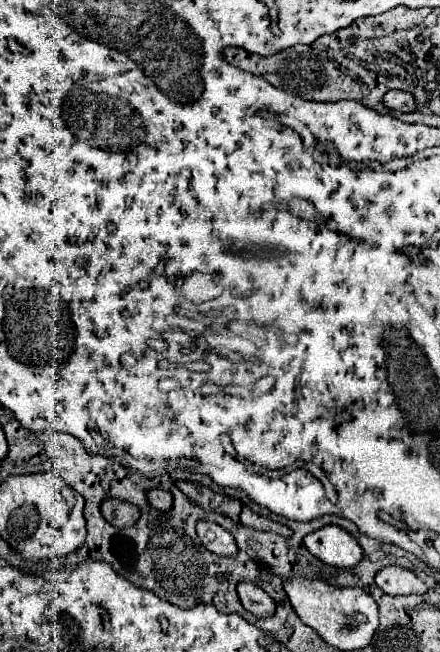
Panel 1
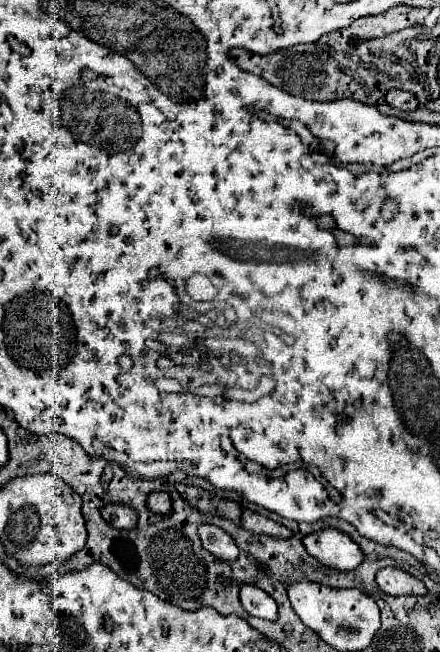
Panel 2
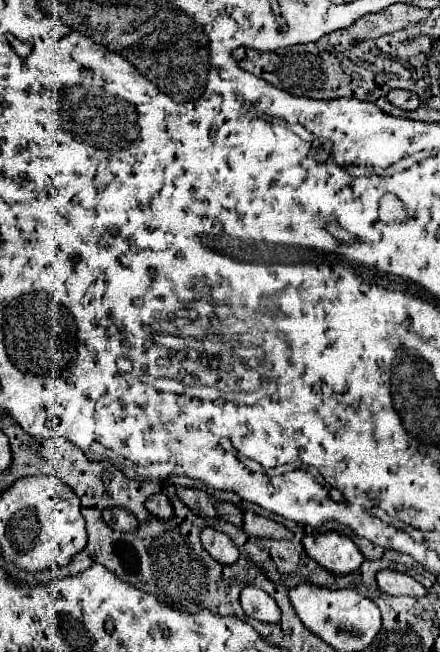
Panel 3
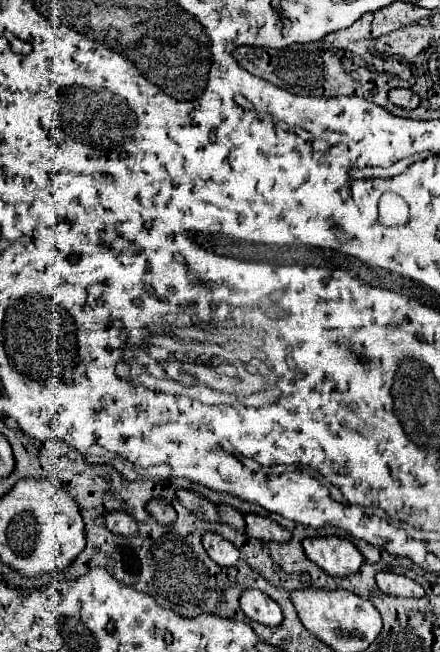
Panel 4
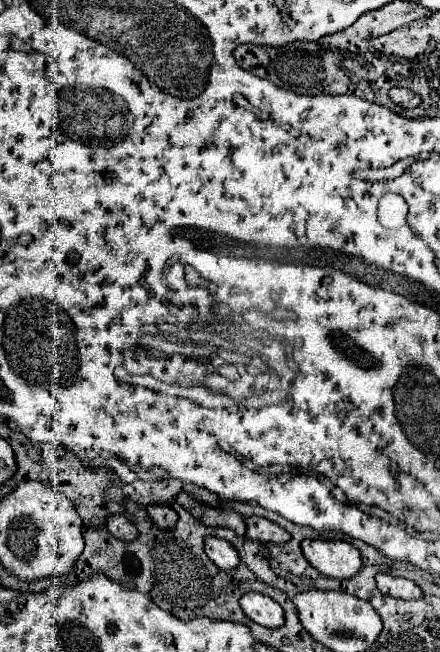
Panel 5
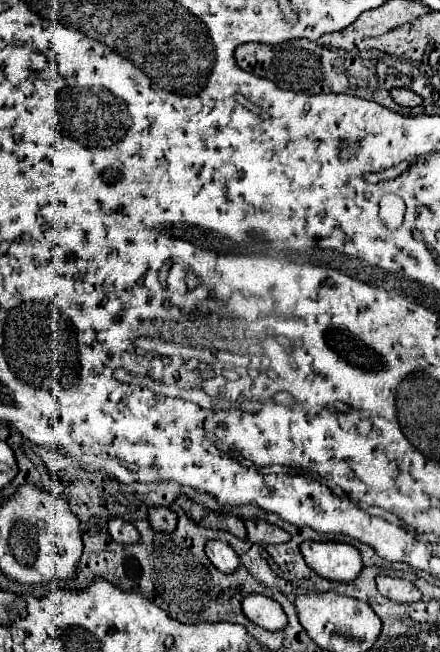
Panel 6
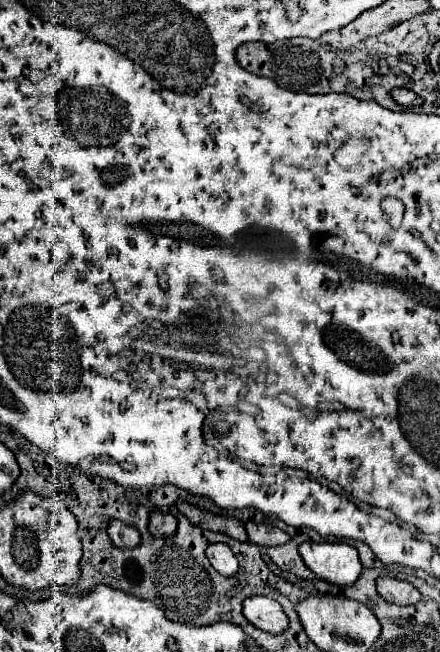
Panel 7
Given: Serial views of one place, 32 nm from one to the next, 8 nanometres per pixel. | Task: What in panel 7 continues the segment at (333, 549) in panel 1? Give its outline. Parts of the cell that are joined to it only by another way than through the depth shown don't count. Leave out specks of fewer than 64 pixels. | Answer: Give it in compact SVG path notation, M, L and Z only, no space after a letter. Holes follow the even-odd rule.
M304 542L300 544L300 554L306 566L322 580L338 586L350 586L358 580L362 564L358 550L350 544L330 544L330 542Z

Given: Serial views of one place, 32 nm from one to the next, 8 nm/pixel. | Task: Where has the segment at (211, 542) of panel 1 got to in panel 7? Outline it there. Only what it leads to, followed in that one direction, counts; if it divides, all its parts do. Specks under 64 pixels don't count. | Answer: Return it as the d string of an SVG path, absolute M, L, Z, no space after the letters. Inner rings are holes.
M216 542L210 544L206 548L206 556L210 560L210 564L224 576L234 576L238 572L238 560L234 556L234 552L228 548L228 544Z

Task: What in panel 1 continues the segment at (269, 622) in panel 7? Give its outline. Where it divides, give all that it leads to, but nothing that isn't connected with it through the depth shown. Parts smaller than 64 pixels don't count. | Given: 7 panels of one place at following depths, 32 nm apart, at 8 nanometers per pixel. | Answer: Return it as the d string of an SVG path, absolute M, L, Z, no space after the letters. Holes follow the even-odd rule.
M240 582L240 584L236 586L236 592L238 592L238 596L240 596L242 606L244 606L248 612L252 612L254 616L264 616L264 618L268 618L268 616L274 614L274 610L276 610L274 600L272 600L262 588L258 588L256 584L252 584L252 582Z

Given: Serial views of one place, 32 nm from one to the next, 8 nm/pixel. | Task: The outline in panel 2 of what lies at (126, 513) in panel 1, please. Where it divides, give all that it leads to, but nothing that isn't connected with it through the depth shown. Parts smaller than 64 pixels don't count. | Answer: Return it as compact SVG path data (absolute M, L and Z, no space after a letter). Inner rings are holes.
M106 504L102 508L102 518L114 528L134 528L138 522L138 512L124 504Z

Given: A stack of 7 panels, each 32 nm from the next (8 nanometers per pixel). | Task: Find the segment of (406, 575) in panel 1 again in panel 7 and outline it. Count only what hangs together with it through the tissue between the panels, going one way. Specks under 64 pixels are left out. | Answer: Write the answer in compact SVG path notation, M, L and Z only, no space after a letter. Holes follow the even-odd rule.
M376 578L378 584L378 594L384 596L392 604L414 604L420 600L420 592L406 580L396 580L396 578Z

